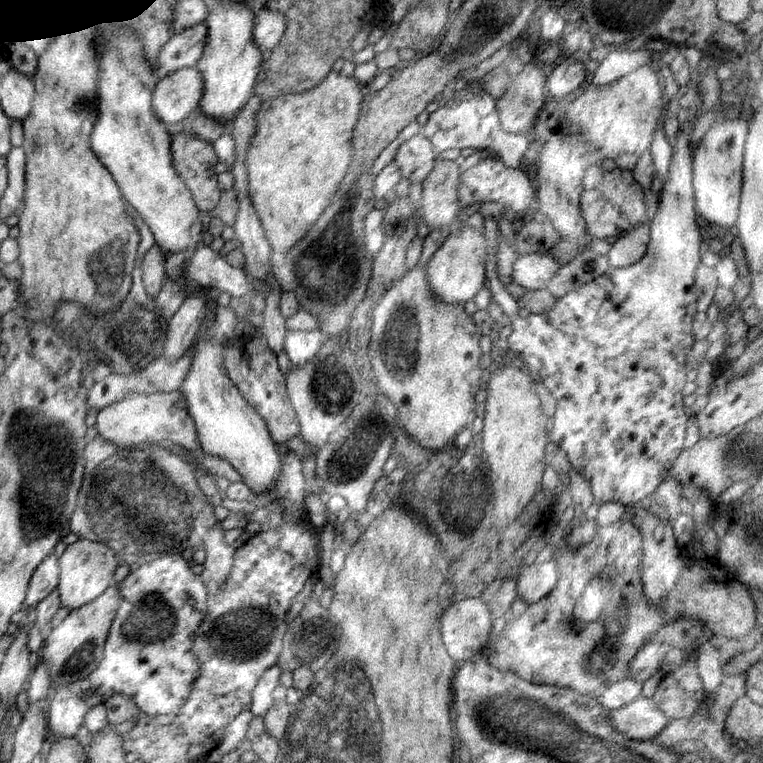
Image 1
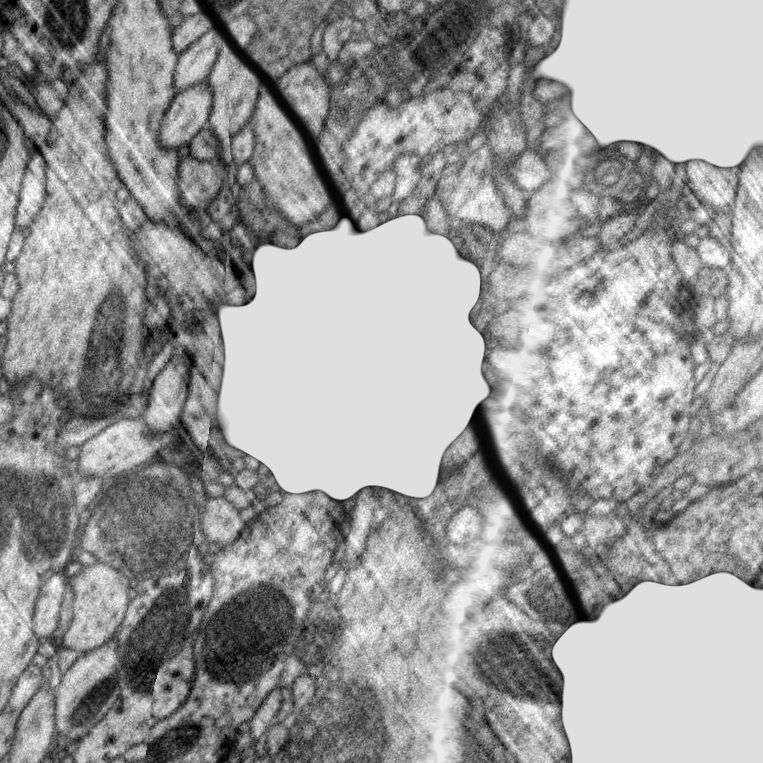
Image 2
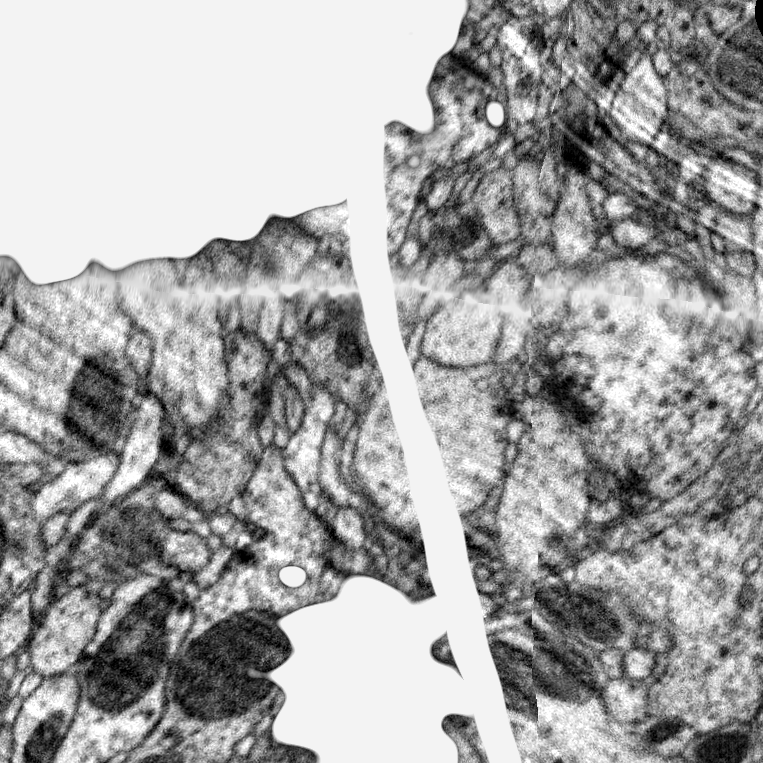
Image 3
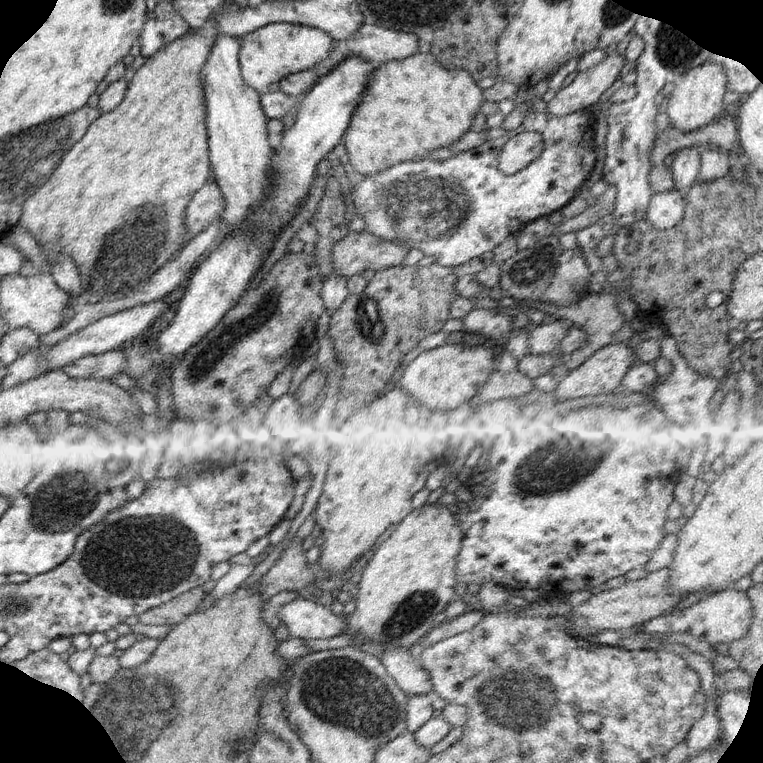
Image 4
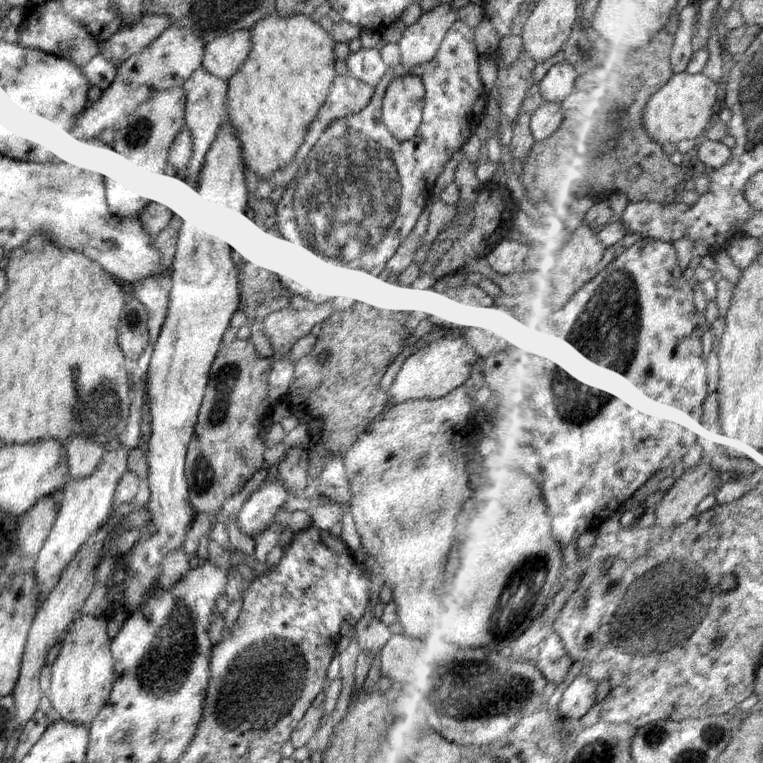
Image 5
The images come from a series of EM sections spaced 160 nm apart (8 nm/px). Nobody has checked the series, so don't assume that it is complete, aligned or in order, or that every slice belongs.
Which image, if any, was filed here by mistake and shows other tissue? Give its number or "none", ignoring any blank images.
none

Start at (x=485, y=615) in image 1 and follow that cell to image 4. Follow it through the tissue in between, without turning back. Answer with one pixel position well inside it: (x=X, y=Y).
(x=306, y=620)

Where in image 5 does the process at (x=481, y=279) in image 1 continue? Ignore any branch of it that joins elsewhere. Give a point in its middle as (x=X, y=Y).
(x=441, y=367)

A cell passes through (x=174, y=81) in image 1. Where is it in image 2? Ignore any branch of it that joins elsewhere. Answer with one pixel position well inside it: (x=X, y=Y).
(x=189, y=114)

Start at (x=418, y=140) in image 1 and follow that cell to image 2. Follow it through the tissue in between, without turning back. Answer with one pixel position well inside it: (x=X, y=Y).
(x=409, y=170)

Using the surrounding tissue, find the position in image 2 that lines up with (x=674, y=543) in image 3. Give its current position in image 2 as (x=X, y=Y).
(x=626, y=539)

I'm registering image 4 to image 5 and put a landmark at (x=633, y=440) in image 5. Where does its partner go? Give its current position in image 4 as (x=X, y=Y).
(x=559, y=546)

